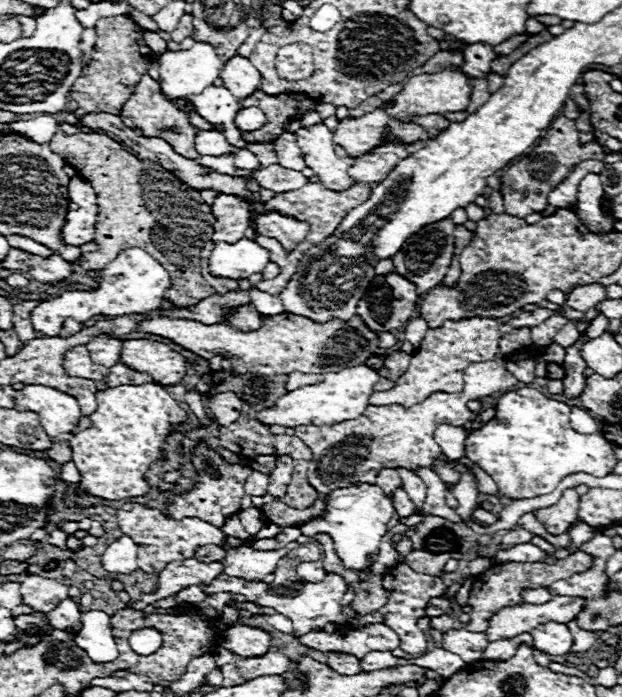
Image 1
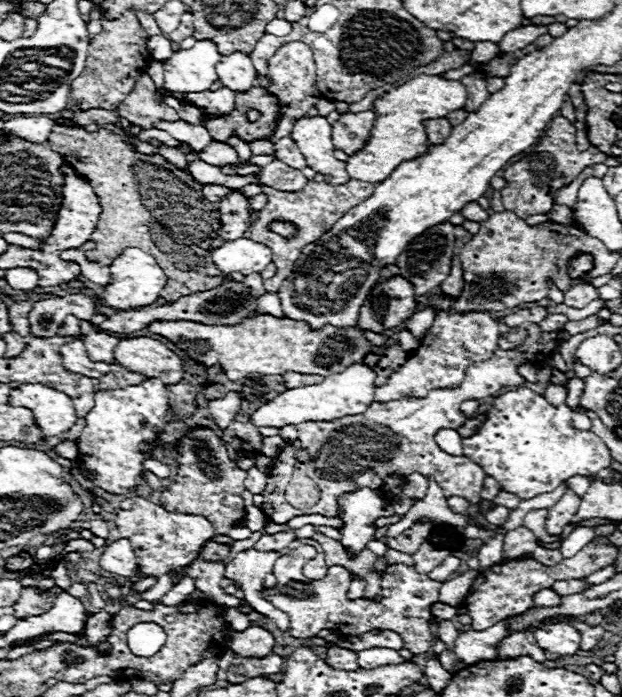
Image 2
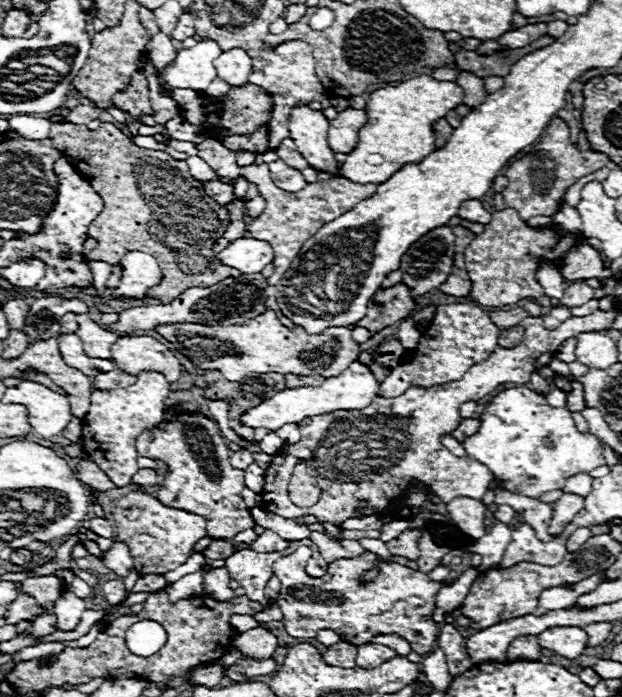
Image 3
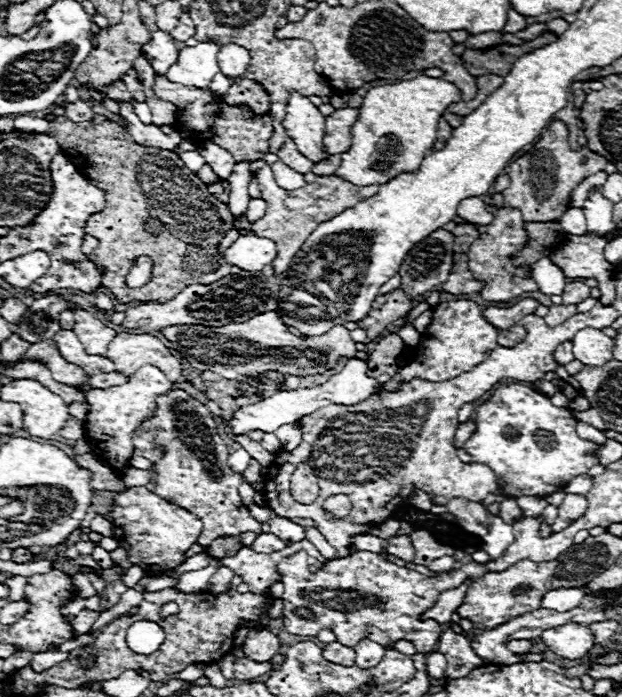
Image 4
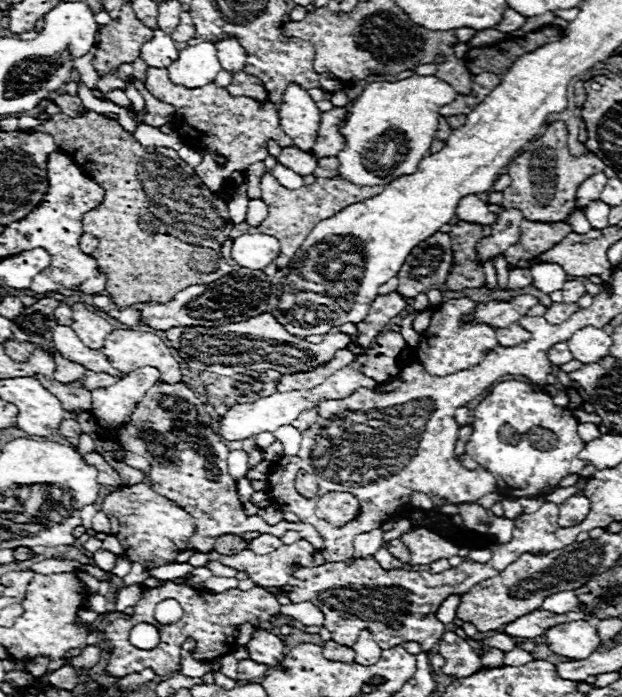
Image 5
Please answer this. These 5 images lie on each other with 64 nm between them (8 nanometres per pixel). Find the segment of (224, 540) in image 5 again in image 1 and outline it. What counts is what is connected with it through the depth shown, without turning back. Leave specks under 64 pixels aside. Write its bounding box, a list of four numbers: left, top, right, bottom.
[194,546,226,562]

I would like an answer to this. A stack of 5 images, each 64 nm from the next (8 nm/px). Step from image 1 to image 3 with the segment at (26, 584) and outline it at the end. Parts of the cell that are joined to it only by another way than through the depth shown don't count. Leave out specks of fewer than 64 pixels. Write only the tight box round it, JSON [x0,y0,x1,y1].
[4,594,44,624]

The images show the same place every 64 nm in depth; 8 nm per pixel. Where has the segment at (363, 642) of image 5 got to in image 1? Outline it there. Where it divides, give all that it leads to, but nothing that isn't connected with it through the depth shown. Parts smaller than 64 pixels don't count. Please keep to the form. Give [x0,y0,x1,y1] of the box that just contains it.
[360,652,398,672]

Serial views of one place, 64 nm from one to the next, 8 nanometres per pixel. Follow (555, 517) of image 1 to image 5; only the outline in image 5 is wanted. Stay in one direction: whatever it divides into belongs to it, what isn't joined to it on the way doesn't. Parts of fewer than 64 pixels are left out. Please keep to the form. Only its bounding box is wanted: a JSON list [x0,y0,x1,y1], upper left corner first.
[558,496,590,526]

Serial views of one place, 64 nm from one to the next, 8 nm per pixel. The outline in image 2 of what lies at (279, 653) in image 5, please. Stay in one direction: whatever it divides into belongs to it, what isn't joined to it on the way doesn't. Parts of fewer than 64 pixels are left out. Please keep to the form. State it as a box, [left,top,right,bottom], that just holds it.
[226,626,274,656]

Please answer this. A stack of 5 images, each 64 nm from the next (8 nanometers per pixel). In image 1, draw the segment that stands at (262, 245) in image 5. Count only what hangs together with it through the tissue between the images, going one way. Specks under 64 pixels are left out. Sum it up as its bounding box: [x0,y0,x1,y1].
[208,238,270,280]

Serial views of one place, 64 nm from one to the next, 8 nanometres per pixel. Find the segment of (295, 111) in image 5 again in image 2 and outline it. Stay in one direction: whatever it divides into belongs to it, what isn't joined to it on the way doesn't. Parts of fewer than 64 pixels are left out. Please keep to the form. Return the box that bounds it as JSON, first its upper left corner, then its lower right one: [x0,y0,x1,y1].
[292,116,350,186]

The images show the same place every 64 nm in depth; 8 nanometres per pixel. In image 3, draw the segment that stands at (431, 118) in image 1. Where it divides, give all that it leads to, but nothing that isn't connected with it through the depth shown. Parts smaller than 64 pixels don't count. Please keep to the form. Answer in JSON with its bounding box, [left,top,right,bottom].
[434,118,452,148]

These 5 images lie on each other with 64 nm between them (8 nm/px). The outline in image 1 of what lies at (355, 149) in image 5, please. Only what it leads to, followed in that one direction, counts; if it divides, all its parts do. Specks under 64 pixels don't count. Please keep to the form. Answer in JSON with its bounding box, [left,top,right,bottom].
[348,68,472,182]

